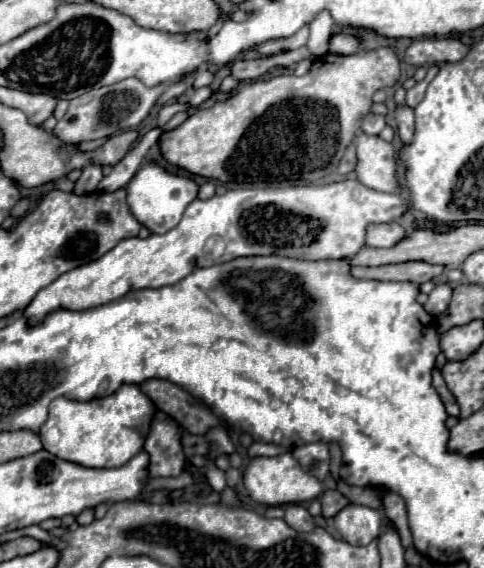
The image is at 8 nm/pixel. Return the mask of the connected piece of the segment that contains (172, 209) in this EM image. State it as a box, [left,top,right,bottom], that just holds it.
[125,162,197,234]

